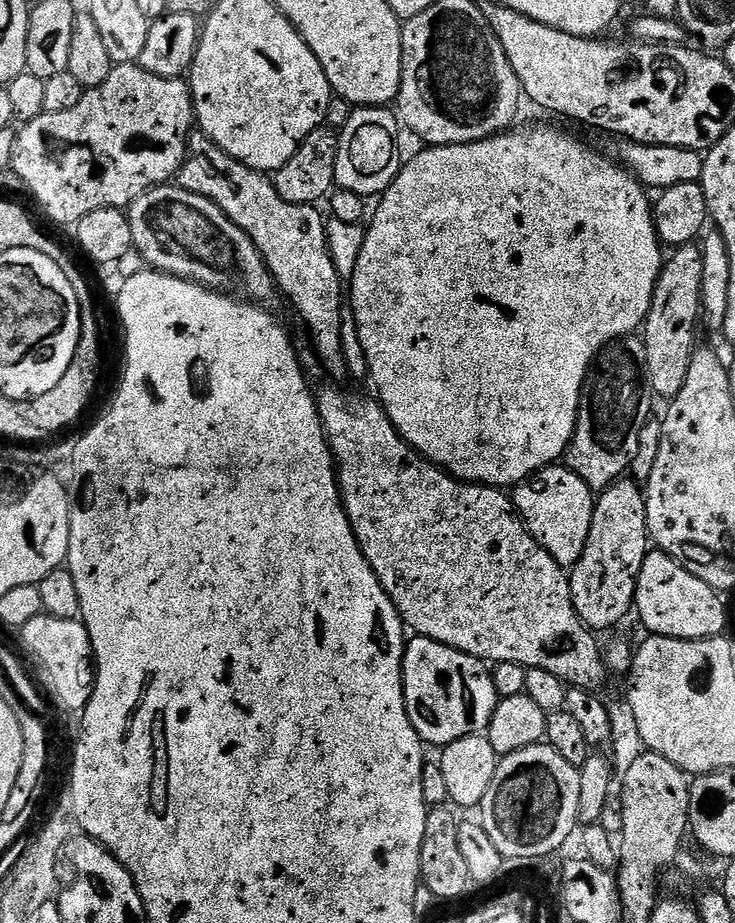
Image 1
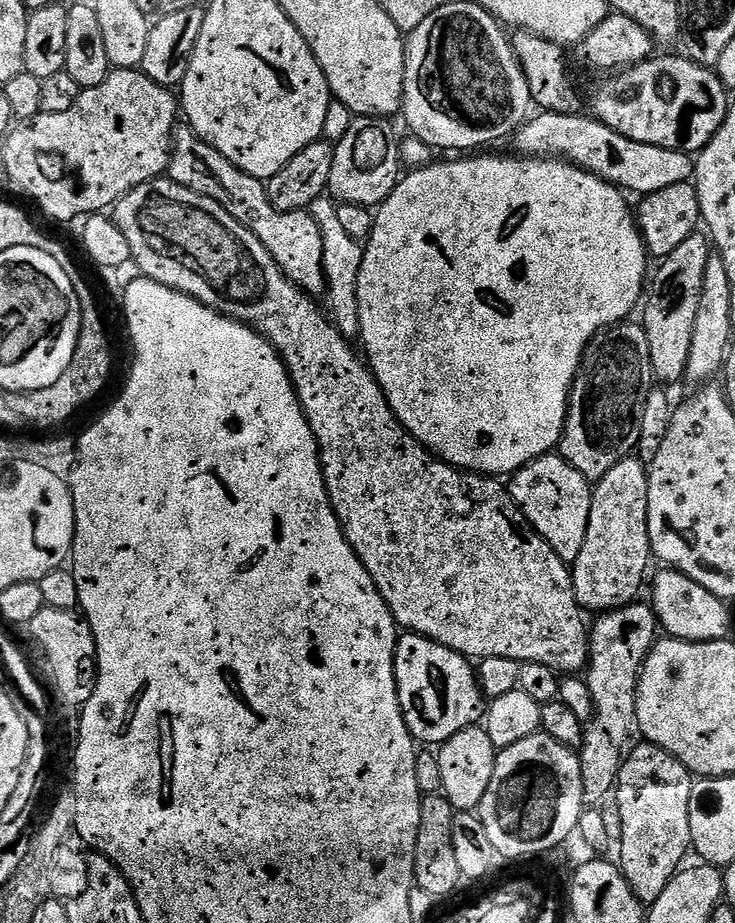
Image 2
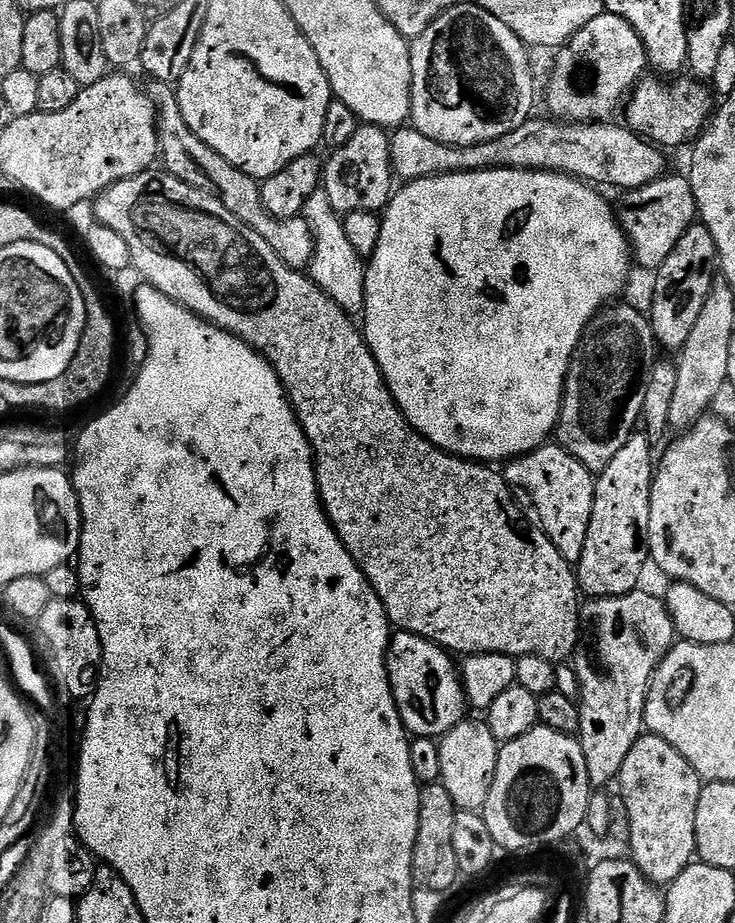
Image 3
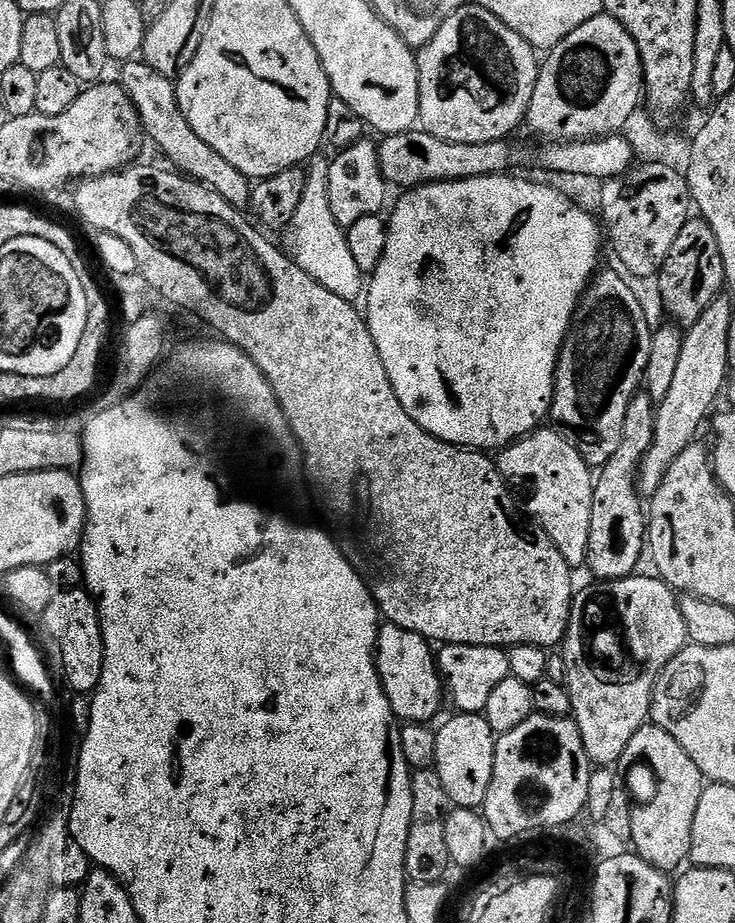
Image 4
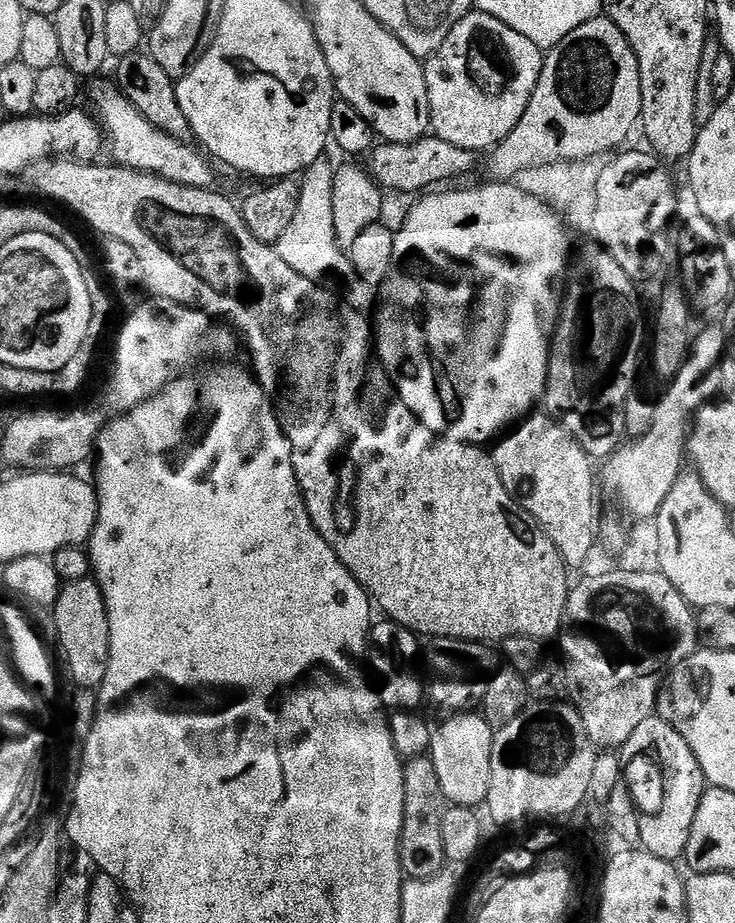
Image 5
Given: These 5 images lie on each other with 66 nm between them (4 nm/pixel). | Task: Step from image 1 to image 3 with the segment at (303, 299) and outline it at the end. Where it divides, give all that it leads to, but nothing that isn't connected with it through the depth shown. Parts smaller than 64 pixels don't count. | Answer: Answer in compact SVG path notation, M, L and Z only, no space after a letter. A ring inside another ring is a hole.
M149 83L146 91L148 97L152 99L158 113L158 131L160 133L160 155L163 171L169 172L174 178L186 182L203 192L209 192L211 196L216 196L246 226L250 226L285 262L292 268L301 270L307 269L312 262L316 239L312 237L310 226L302 218L294 220L274 220L272 215L262 206L260 197L260 185L250 174L238 170L218 150L206 146L190 126L186 126L186 118L182 118L182 106L178 106L176 89L170 84ZM150 85L150 86L149 86ZM164 160L164 164L163 164Z

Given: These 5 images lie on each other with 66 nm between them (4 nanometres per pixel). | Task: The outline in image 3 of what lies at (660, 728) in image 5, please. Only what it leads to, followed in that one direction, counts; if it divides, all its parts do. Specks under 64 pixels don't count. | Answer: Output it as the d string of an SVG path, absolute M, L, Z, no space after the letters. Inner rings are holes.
M641 734L638 742L634 742L630 754L626 754L626 762L622 762L622 770L618 777L618 794L626 802L626 814L630 822L630 842L628 852L637 870L648 877L657 886L667 886L686 870L697 859L696 855L696 819L698 818L698 798L702 781L694 766L666 738L658 738L651 734Z

